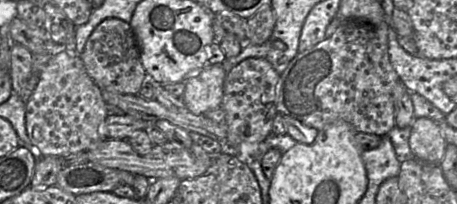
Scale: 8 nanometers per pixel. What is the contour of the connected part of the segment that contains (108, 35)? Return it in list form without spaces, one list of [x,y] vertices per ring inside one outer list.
[[[118,18],[101,21],[88,37],[80,56],[87,73],[100,89],[129,95],[139,93],[146,71],[129,23]]]

